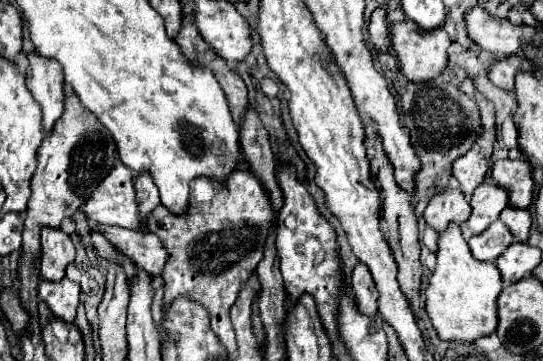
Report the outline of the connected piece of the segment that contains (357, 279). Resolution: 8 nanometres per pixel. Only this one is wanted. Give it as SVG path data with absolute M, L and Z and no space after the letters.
M357 264L351 276L351 294L355 296L355 306L361 314L373 316L377 314L377 298L379 292L373 284L373 276L365 264Z

